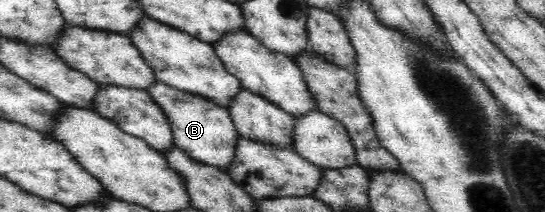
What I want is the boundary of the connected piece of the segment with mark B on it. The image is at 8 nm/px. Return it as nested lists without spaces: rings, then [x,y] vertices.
[[[159,81],[154,83],[148,94],[169,119],[176,148],[183,151],[194,162],[208,164],[228,174],[233,168],[235,143],[242,137],[239,136],[228,110],[216,106],[208,99],[188,94],[188,91],[176,90]]]

